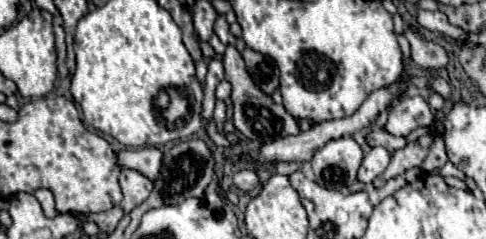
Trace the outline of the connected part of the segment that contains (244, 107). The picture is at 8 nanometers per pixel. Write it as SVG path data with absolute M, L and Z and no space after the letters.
M228 45L222 57L224 65L224 77L232 85L232 101L234 101L234 125L236 129L250 141L260 141L260 143L272 143L276 139L282 139L286 135L298 135L298 121L286 113L282 105L276 105L272 97L264 95L258 87L254 87L254 81L250 79L242 55L236 51L234 45Z

